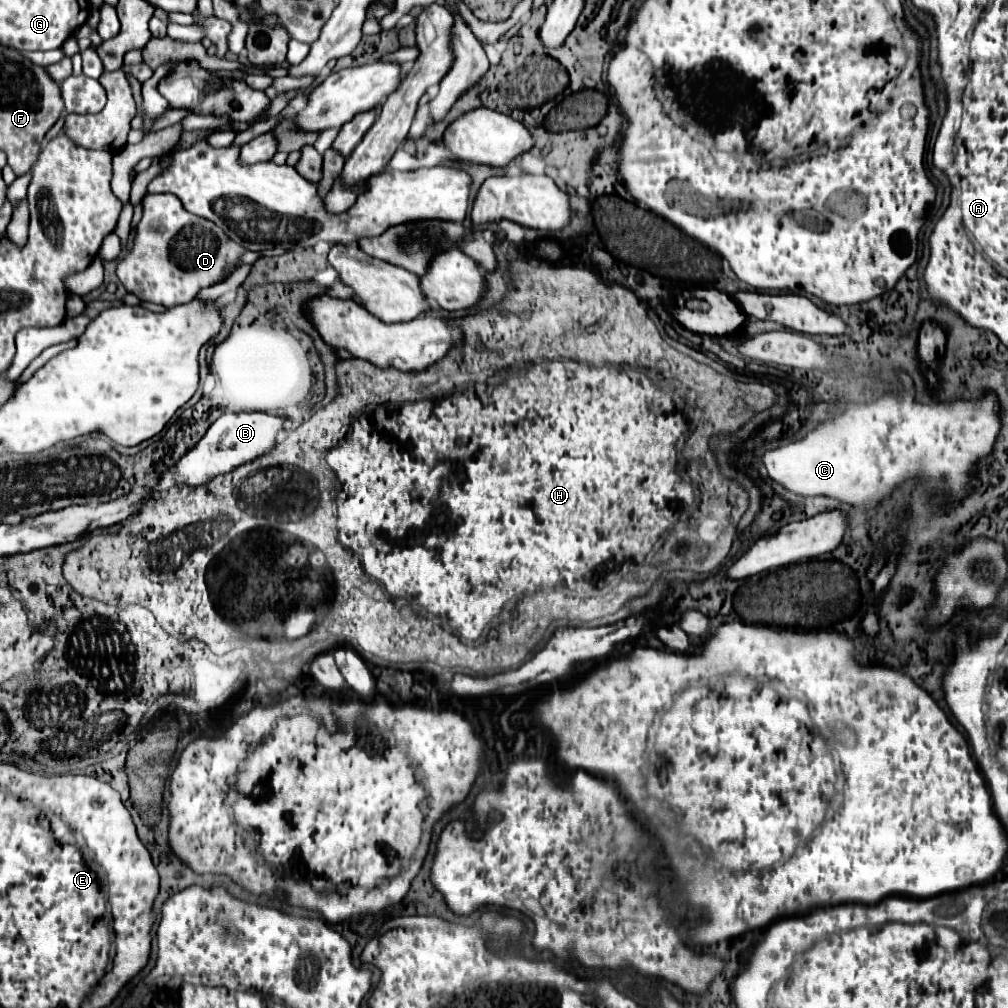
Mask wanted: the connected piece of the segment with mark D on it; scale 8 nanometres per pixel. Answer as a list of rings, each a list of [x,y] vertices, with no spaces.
[[[145,195],[143,219],[137,225],[133,249],[117,261],[115,275],[141,301],[175,307],[189,303],[201,289],[225,281],[227,267],[237,265],[245,251],[243,245],[223,235],[211,221],[185,211],[175,195]]]

